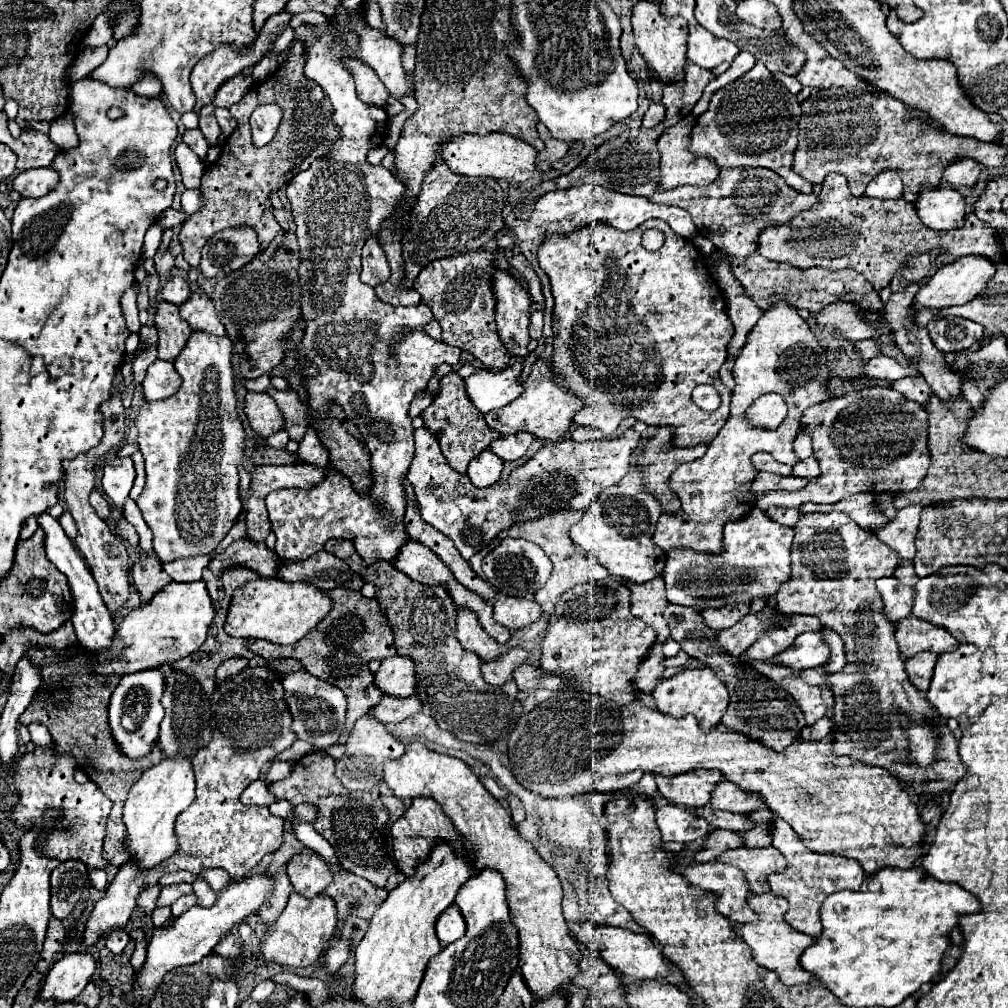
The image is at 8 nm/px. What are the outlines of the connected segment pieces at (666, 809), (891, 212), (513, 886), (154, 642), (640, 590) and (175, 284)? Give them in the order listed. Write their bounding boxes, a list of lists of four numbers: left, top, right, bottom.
[[655,804,709,844],[757,174,1005,290],[383,742,581,1000],[97,582,215,674],[623,576,669,642],[161,276,191,306]]

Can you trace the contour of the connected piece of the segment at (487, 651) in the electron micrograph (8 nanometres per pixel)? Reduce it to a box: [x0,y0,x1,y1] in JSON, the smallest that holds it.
[457,610,503,662]

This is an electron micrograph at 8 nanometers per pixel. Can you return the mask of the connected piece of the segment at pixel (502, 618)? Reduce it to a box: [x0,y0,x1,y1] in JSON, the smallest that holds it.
[493,598,541,632]

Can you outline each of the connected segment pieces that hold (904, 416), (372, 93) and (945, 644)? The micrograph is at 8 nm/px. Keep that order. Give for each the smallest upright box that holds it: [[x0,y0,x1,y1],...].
[[757,386,929,510],[345,58,389,106],[895,614,959,658]]

